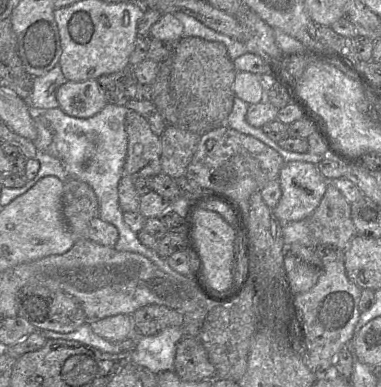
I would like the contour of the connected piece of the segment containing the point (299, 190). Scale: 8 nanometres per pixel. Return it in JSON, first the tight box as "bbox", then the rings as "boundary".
{"bbox":[273,162,328,223],"boundary":[[[286,162],[279,172],[281,197],[273,213],[281,223],[306,219],[320,204],[328,186],[317,165]]]}

